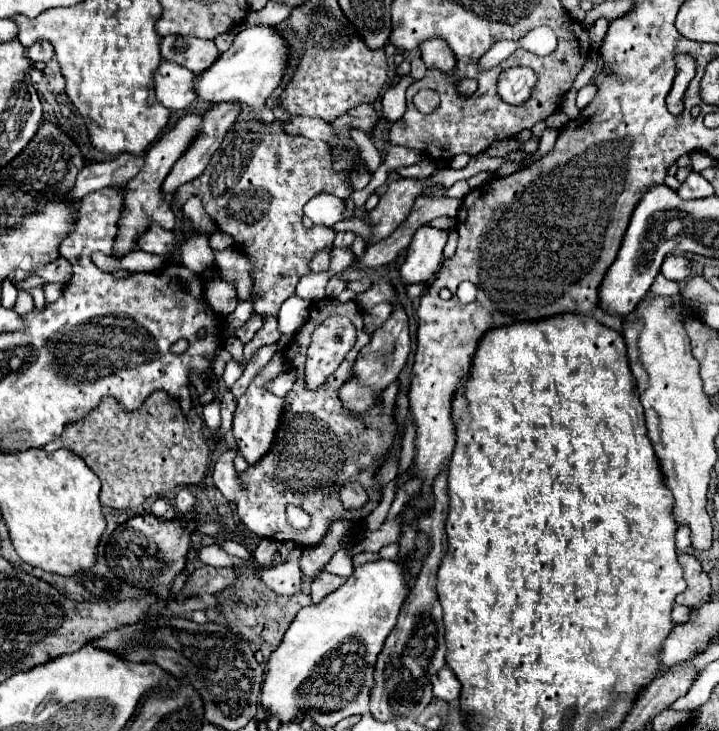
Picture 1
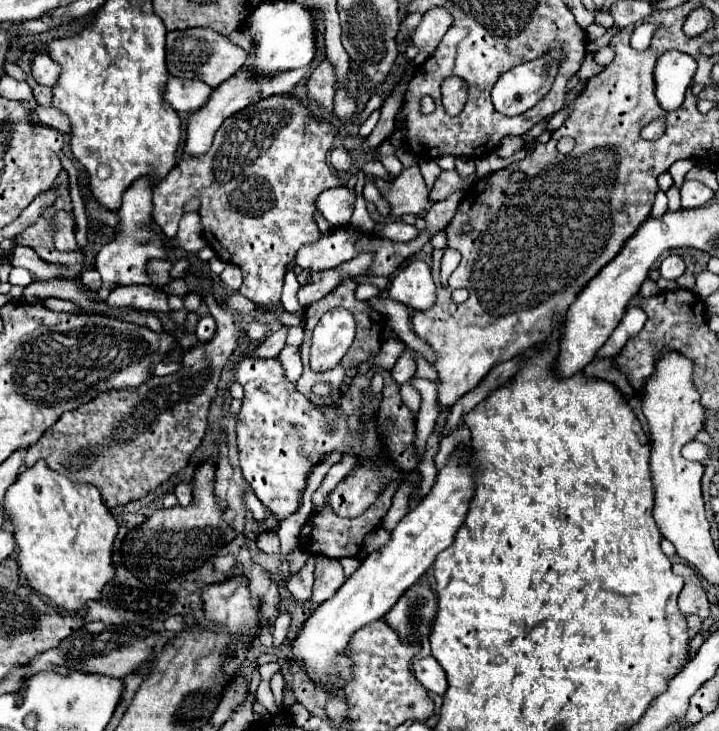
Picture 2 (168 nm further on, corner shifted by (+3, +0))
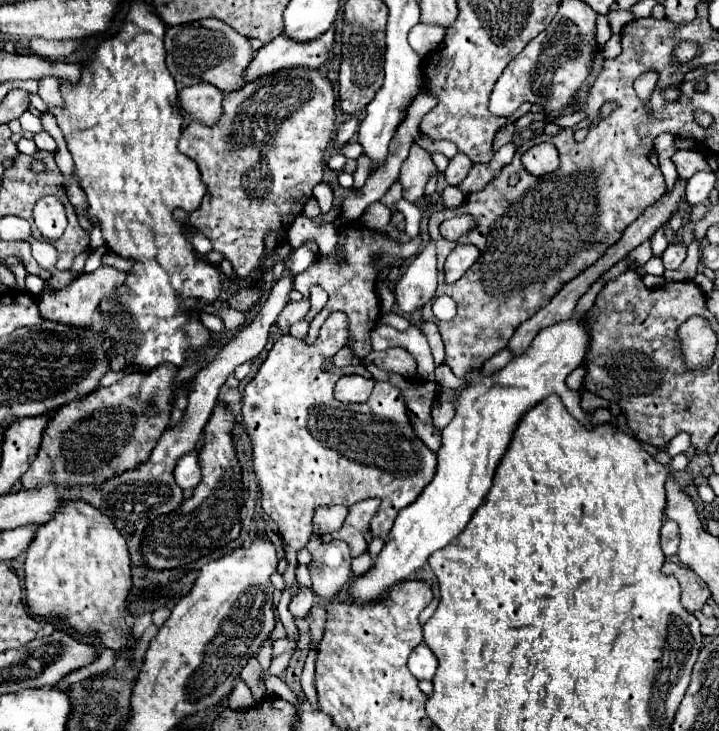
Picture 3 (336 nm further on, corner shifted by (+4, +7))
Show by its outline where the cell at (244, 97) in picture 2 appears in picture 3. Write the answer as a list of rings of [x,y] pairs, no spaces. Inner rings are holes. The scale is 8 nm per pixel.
[[[334,26],[332,30],[328,30],[328,34],[316,38],[316,42],[292,42],[292,38],[284,38],[284,34],[280,34],[270,44],[264,44],[256,52],[256,58],[248,66],[244,78],[246,82],[250,82],[264,74],[272,74],[276,70],[292,66],[320,68],[326,62],[328,52],[332,48],[334,48]]]

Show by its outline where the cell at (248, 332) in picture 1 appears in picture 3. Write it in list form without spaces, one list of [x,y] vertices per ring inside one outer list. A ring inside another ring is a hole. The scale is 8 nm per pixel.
[[[188,360],[182,368],[158,366],[148,374],[128,374],[108,388],[94,390],[92,394],[88,394],[88,398],[78,398],[76,402],[68,402],[68,406],[62,406],[60,410],[56,410],[54,418],[48,422],[44,430],[44,438],[36,460],[20,478],[22,488],[30,490],[50,482],[66,486],[102,486],[108,478],[136,468],[140,462],[148,460],[152,448],[156,446],[158,438],[168,426],[170,400],[174,390],[172,382],[188,382],[196,376],[196,372],[198,368],[194,360]]]

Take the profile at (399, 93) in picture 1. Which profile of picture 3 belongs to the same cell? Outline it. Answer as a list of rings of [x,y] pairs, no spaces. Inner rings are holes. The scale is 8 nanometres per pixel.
[[[316,186],[313,189],[313,196],[316,198],[322,213],[327,213],[333,206],[333,189],[331,186]]]

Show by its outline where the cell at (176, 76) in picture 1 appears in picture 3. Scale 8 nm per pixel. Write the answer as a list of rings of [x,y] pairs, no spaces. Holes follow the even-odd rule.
[[[200,82],[196,86],[184,86],[178,92],[180,106],[204,126],[214,126],[222,114],[222,98],[224,94],[216,90],[216,86]]]

